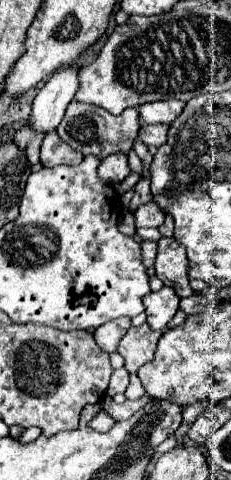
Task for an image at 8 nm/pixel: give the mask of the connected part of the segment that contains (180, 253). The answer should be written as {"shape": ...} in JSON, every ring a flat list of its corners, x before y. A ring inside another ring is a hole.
{"shape":[[160,238,154,268,156,276,164,282,164,286,174,288,178,298,194,294,188,284,188,258,184,246,176,244,174,238]]}

